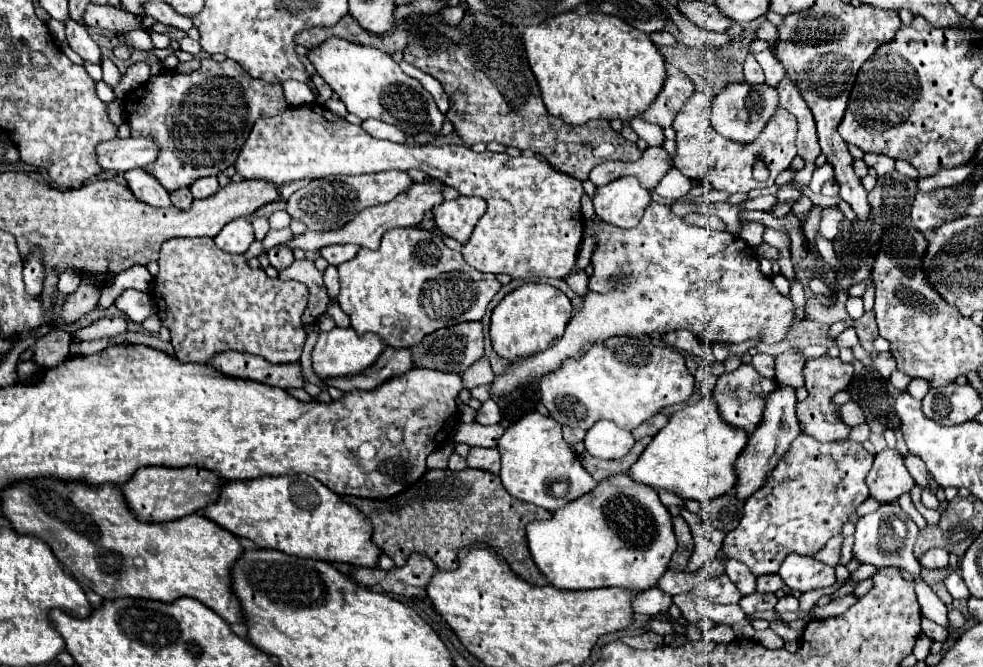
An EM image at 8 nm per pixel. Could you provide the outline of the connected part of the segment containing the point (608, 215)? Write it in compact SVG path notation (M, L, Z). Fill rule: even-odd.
M618 178L596 188L592 202L600 220L620 228L632 228L650 204L650 192L642 188L636 178Z

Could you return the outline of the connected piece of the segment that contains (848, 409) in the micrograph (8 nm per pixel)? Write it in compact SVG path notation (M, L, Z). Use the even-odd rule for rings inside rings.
M848 402L848 404L840 406L840 412L842 412L842 420L844 420L848 426L858 426L858 424L866 422L866 416L864 416L862 408L860 408L856 402Z

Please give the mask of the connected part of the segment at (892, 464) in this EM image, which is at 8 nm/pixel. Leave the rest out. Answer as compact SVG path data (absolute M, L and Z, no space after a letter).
M882 450L876 454L872 470L866 476L866 484L870 488L870 496L880 504L894 502L916 486L902 454L894 450Z

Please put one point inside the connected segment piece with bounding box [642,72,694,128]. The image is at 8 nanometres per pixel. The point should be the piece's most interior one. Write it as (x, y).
(678, 87)

